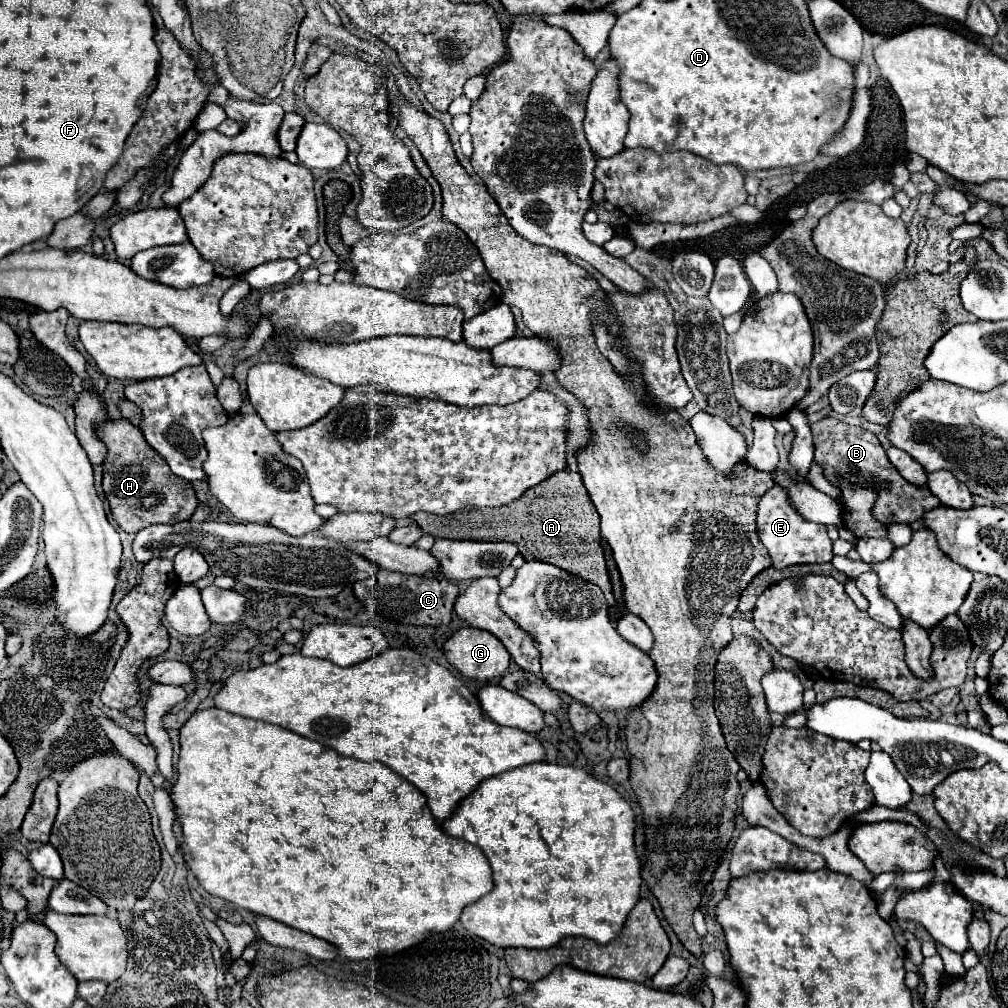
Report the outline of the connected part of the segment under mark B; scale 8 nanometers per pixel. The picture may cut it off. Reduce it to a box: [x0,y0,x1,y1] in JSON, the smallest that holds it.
[812,417,940,525]

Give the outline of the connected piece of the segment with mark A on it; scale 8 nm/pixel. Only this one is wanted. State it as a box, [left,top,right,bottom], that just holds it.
[410,471,614,603]

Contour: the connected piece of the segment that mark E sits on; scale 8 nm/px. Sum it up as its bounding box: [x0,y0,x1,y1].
[756,485,832,569]

